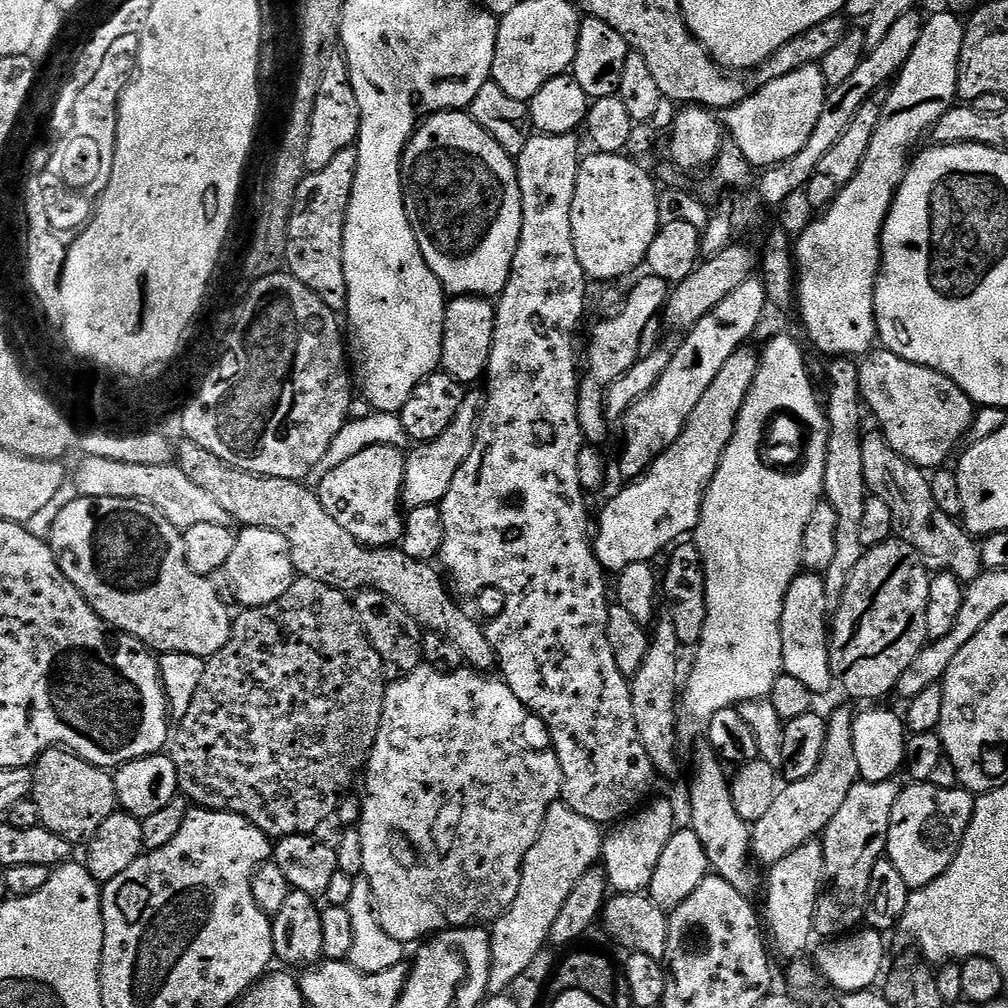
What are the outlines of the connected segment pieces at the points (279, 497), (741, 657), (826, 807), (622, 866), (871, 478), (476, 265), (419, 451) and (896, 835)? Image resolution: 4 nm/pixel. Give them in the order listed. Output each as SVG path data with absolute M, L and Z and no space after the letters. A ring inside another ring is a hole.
M184 438L181 441L175 449L174 460L182 473L207 493L208 497L214 498L237 525L245 528L269 528L282 534L282 538L286 538L290 546L292 561L300 576L310 578L314 582L326 582L326 586L334 586L339 592L352 594L365 588L386 594L386 598L398 602L398 606L402 606L406 614L410 614L410 618L414 618L414 622L421 629L437 632L439 636L446 638L446 642L450 642L454 650L458 650L461 661L467 667L485 674L491 673L497 667L496 655L488 641L487 631L482 627L481 622L468 618L459 603L455 604L452 601L453 593L450 588L448 593L443 578L432 569L433 565L429 561L410 558L410 554L403 552L399 546L370 548L359 544L353 536L346 534L346 530L342 530L342 526L338 526L338 522L334 522L334 518L330 518L330 514L326 514L319 495L313 489L311 492L307 488L309 486L307 483L299 480L266 478L243 472L222 462L222 458L210 454L210 450L202 450L202 446L198 446L193 440Z
M776 336L761 351L756 365L756 377L744 399L736 419L736 429L720 459L718 470L704 491L700 520L696 523L694 543L704 563L706 582L706 626L695 649L696 661L688 676L688 685L682 688L682 708L694 719L707 722L723 708L739 706L745 702L760 702L772 692L776 677L783 673L782 662L782 606L786 590L801 571L803 531L810 521L810 514L818 506L824 493L824 463L826 462L828 418L825 409L816 401L808 366L799 344L788 336ZM792 408L793 412L811 417L814 439L808 455L807 471L801 473L774 473L768 466L760 465L756 443L764 419L773 409Z
M840 708L833 716L829 715L827 717L828 729L826 730L826 742L822 750L822 758L818 762L814 774L810 774L801 780L785 783L785 788L783 785L777 791L770 810L766 810L766 814L762 814L762 818L758 818L758 822L751 825L752 856L757 861L760 859L765 866L777 864L786 854L798 850L798 846L807 844L810 840L817 839L830 822L830 818L834 818L834 814L838 814L842 802L846 802L846 794L850 794L850 790L860 780L858 758L854 758L854 738L852 737L853 719L854 712L851 712L848 708Z
M668 800L645 803L631 816L619 821L609 831L613 832L609 836L607 833L602 840L602 867L608 875L611 891L616 894L643 893L650 886L650 878L654 878L654 866L658 864L659 855L677 828L676 812Z
M876 430L863 433L861 450L865 486L871 495L882 498L882 502L890 506L890 514L894 514L895 535L905 544L914 546L916 553L923 556L933 569L949 572L962 582L980 575L982 565L977 541L953 517L938 510L938 502L934 502L932 493L932 481L925 469L899 456Z
M467 111L433 112L417 127L404 147L400 175L404 182L408 221L426 258L426 266L434 270L445 293L452 298L499 297L510 278L522 234L522 194L515 159L508 156Z
M465 395L458 414L454 414L454 422L438 434L438 438L420 442L411 453L407 453L404 461L404 490L402 500L409 509L427 504L439 505L440 499L450 490L450 482L454 482L454 474L458 474L458 466L466 462L470 450L476 441L476 421L480 419L482 407L481 397Z
M912 782L901 787L898 802L890 814L886 859L894 862L898 874L910 890L925 888L934 882L954 862L964 841L966 830L976 809L973 793L957 786L939 789L929 782Z

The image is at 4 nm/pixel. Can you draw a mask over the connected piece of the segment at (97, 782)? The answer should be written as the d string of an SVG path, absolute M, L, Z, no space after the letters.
M47 748L36 759L31 774L30 798L38 806L40 824L46 830L58 834L58 838L66 838L74 846L91 840L98 826L102 826L102 822L106 822L110 814L118 811L113 773L109 769L86 762L66 748Z

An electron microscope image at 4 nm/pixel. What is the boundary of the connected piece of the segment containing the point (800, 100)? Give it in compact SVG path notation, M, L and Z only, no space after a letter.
M816 64L794 70L786 74L786 78L762 85L743 102L727 109L727 135L752 163L753 169L771 168L783 160L794 158L794 154L798 154L798 150L810 142L810 134L814 134L814 126L818 126L818 114L822 114L824 99L829 91L828 83Z

